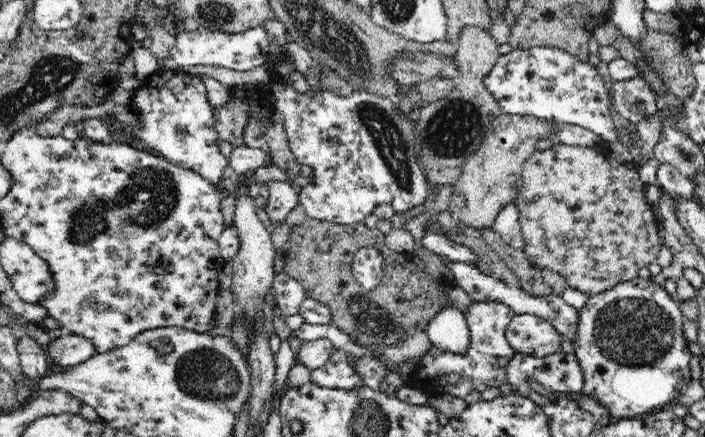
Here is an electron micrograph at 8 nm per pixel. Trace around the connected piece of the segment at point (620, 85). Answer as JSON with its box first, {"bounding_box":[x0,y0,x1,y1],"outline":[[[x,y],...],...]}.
{"bounding_box":[612,76,658,125],"outline":[[[642,76],[613,81],[612,102],[616,110],[632,125],[658,114],[655,95]]]}

